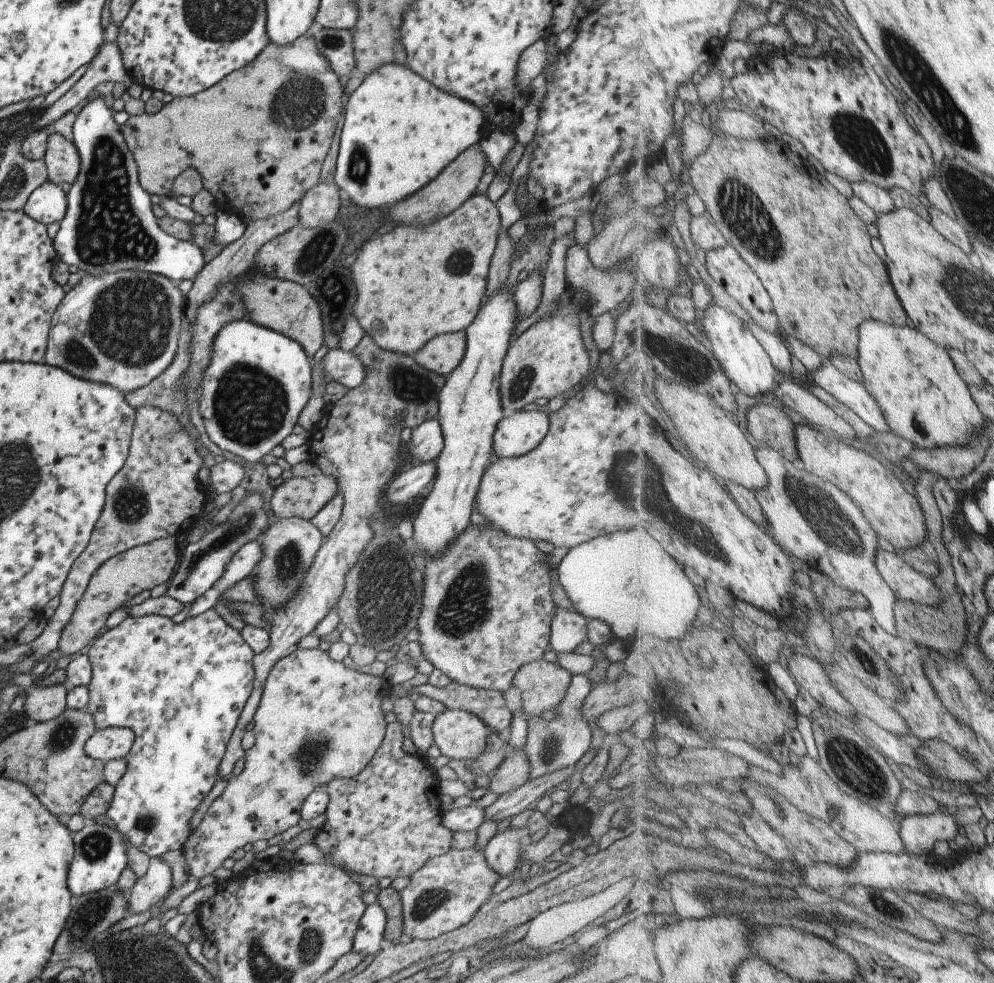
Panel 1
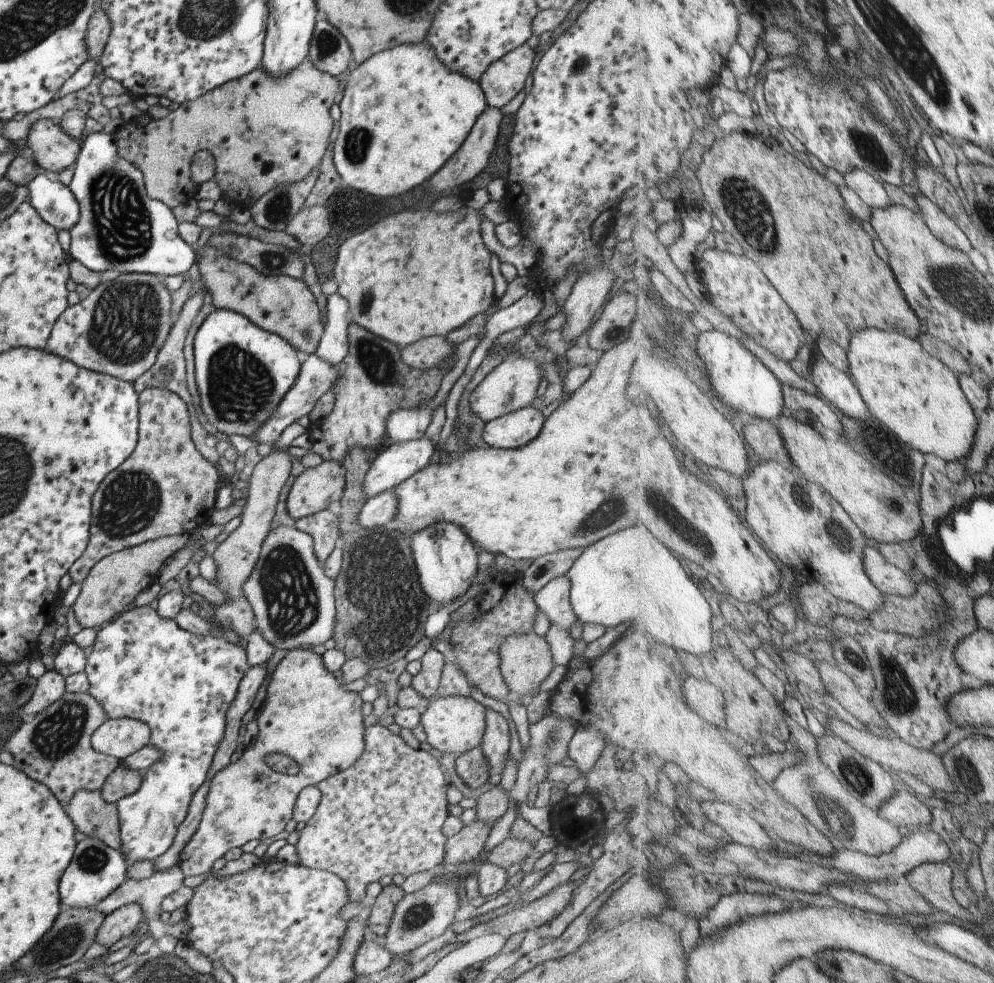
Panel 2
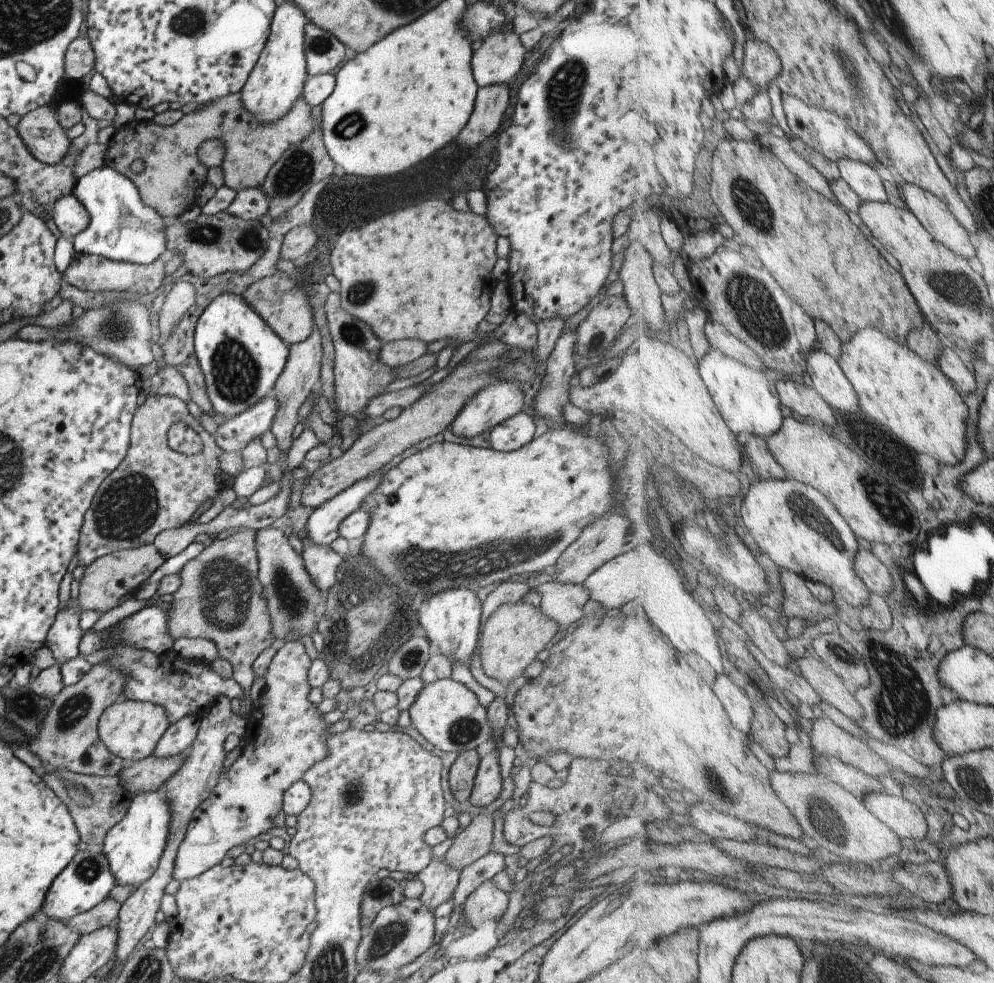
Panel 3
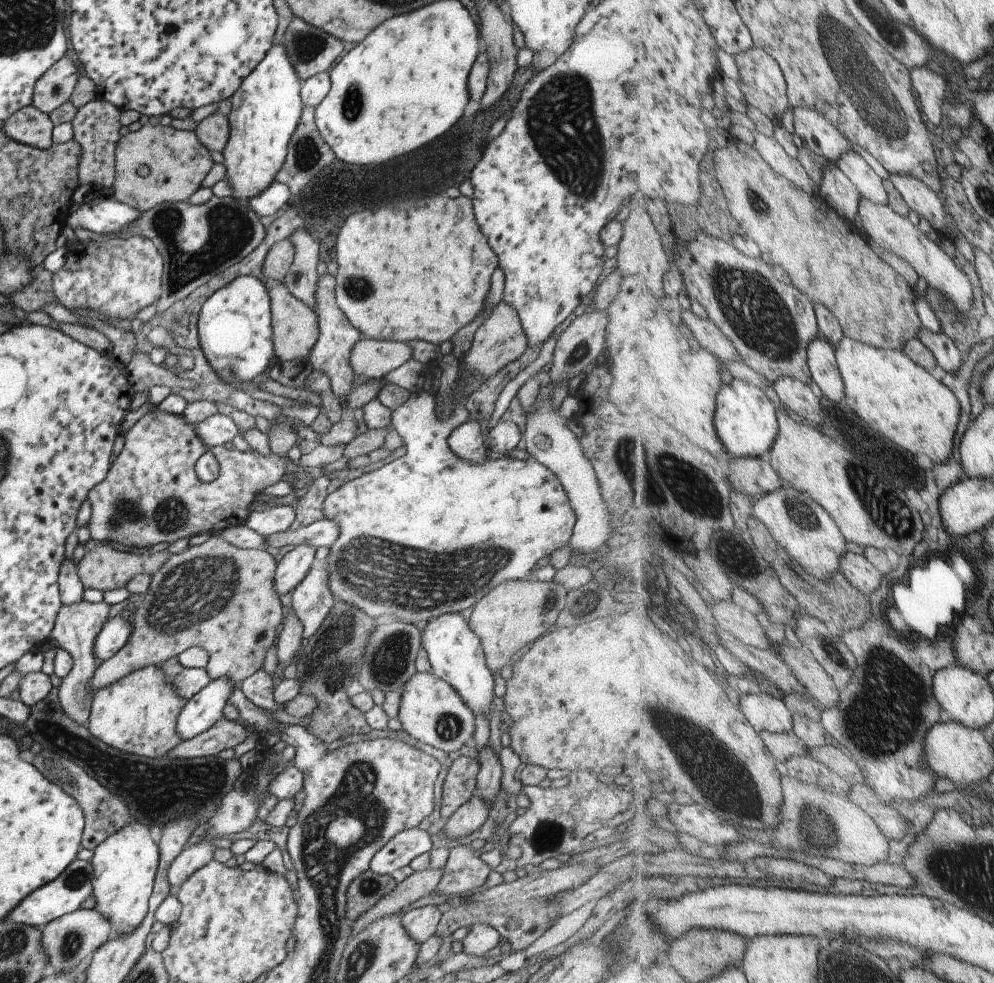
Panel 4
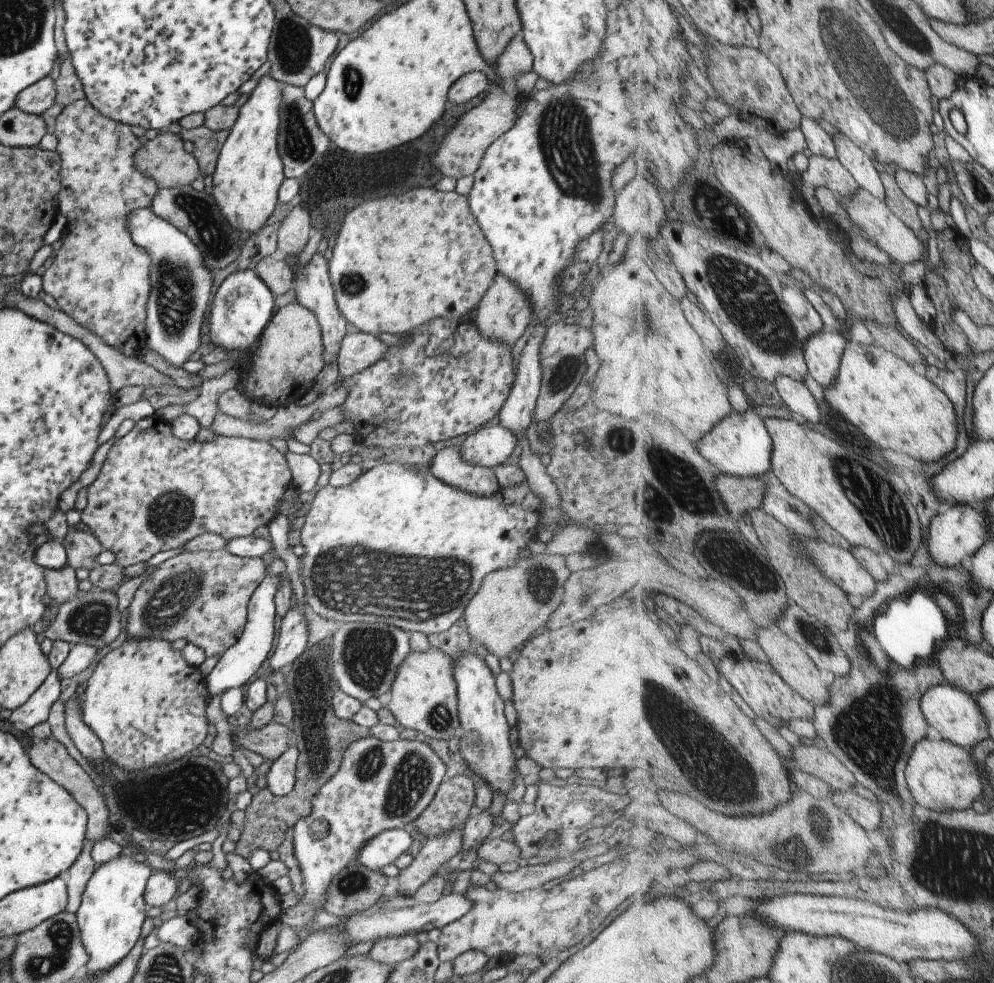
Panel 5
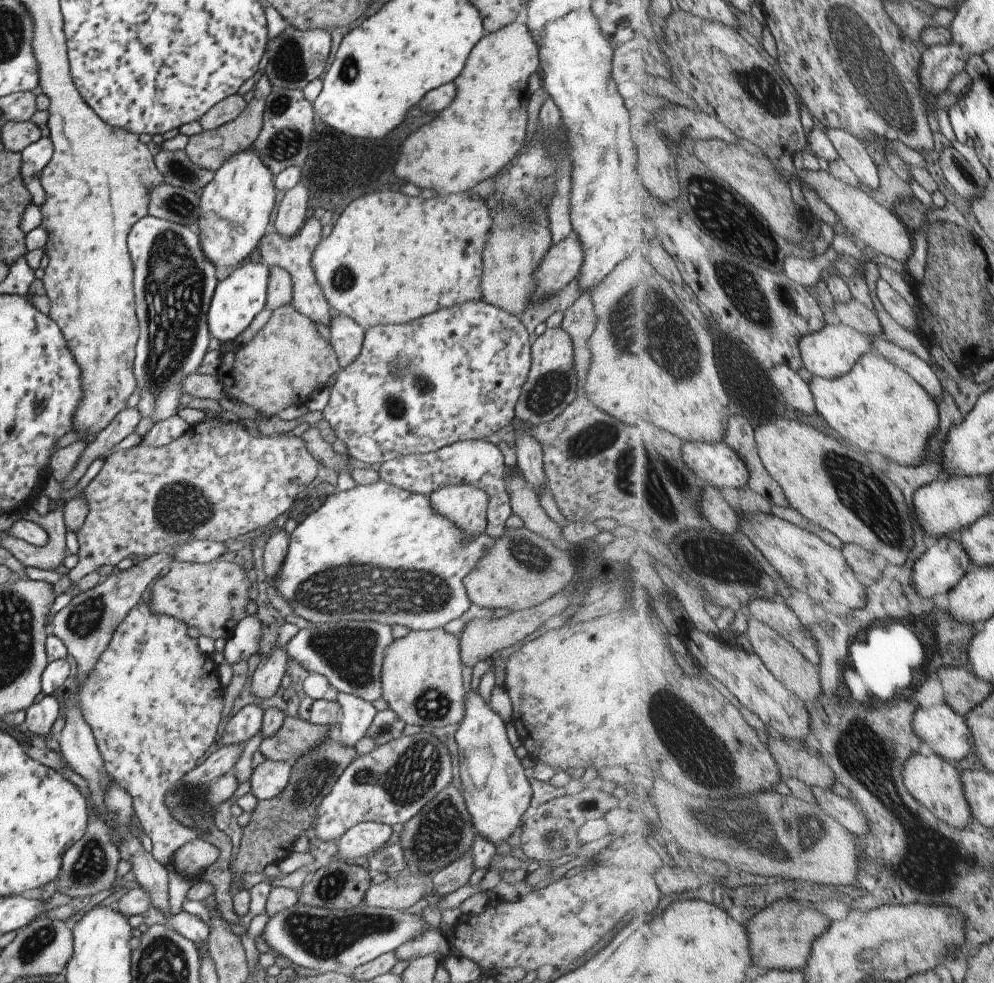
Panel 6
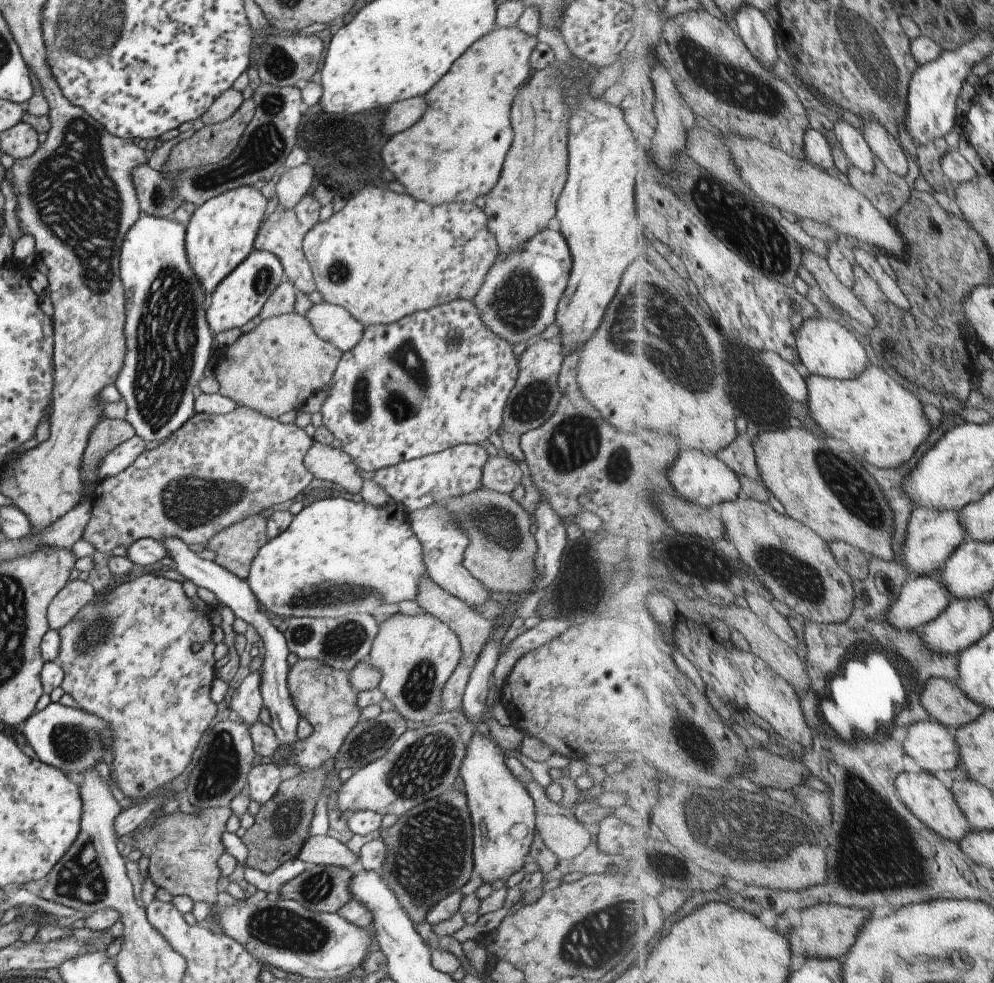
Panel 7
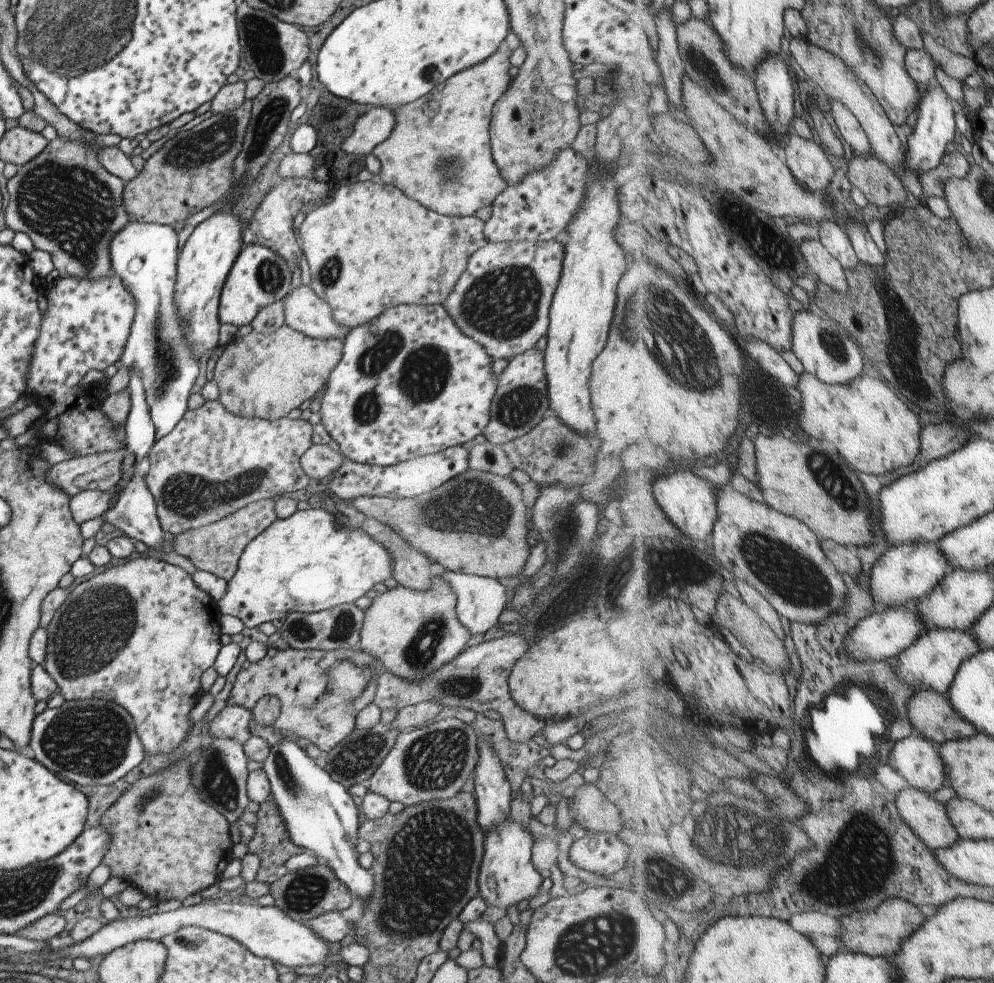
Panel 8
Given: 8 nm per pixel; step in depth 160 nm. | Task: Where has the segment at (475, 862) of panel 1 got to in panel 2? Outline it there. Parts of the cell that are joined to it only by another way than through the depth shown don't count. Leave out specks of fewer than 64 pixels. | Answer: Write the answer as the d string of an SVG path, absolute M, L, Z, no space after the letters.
M432 881L411 894L404 894L397 902L387 932L383 936L383 948L393 958L398 958L405 952L412 952L432 938L439 937L447 927L460 918L461 908L457 890L444 882Z

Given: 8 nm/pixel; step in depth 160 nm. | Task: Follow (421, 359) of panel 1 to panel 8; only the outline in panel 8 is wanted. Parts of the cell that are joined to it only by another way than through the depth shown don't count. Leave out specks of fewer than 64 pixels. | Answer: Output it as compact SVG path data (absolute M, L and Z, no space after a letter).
M307 285L291 290L282 299L283 325L316 339L343 340L347 327L339 325L322 301Z

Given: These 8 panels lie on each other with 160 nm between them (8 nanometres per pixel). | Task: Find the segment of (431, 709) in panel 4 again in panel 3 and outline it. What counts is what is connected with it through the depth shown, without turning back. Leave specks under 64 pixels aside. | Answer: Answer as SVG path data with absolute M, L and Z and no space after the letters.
M450 677L424 683L409 705L410 726L415 728L435 750L458 752L477 748L490 740L486 709L477 703L473 692Z

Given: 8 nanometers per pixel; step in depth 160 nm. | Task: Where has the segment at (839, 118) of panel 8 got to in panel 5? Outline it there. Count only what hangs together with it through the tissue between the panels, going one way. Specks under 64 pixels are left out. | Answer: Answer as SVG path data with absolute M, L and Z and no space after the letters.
M838 132L833 136L838 151L838 160L853 174L860 189L871 192L879 200L886 202L887 192L883 180L873 164L873 160L851 138Z

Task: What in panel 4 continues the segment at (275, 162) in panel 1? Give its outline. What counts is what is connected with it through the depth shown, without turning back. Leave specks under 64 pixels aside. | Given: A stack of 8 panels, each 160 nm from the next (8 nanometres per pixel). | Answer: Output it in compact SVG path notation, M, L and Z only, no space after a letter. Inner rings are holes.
M154 121L121 136L115 144L113 158L116 176L110 195L141 213L158 203L188 201L202 187L203 178L213 165L206 148L197 140L193 131L176 130ZM141 168L147 170L145 176L137 172Z

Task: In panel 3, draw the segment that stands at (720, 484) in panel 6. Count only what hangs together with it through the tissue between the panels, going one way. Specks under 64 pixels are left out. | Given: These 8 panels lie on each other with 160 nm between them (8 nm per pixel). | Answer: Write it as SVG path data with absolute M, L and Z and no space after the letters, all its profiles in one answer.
M714 347L699 360L699 368L711 396L714 396L715 404L737 436L745 439L752 436L766 439L781 430L784 423L782 397L767 373L740 363Z

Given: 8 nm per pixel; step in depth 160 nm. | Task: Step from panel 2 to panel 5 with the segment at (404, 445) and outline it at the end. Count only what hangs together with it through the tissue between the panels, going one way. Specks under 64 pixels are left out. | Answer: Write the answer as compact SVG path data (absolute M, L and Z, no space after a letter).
M269 574L264 580L253 590L249 604L247 604L247 622L245 628L239 636L239 640L230 648L227 648L217 664L213 666L213 670L205 677L205 688L207 688L207 698L211 698L219 692L225 692L231 688L241 687L250 676L252 676L261 663L265 660L271 644L273 644L273 620L275 620L274 603L275 592L281 588L279 584L283 578L277 575Z

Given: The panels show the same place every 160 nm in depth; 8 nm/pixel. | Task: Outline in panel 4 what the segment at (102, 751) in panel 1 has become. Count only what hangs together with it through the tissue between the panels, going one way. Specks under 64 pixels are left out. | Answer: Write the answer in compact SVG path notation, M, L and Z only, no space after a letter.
M147 665L98 688L90 700L85 727L101 743L124 753L163 757L182 741L176 731L176 720L186 702L176 693L173 683L165 682L157 665Z

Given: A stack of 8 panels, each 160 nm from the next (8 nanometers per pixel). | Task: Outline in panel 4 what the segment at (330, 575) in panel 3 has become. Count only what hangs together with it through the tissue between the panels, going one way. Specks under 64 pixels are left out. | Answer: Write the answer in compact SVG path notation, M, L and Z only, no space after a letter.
M325 564L319 569L310 569L291 592L291 608L301 624L301 635L310 637L319 628L333 606L329 592L329 576Z

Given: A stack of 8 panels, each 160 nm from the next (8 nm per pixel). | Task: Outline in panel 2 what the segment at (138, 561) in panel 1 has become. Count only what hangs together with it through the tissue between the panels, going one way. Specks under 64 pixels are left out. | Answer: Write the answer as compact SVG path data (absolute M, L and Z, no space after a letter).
M188 533L167 535L143 544L108 554L89 569L81 582L81 589L72 604L77 622L83 627L103 626L130 605L132 600L158 578L159 567L188 540Z

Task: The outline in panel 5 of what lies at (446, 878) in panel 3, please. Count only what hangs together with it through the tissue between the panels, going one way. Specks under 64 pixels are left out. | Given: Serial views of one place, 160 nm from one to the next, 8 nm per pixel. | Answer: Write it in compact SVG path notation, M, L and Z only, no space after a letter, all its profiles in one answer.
M415 934L385 938L373 944L369 950L369 958L377 964L387 964L387 966L398 964L403 960L408 960L418 950L418 947Z

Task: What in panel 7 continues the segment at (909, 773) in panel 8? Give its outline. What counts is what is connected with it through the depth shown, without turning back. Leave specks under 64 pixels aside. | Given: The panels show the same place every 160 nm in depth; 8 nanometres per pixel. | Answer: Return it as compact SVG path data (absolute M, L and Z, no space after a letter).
M929 718L929 723L913 723L904 747L921 770L929 774L949 772L961 764L960 748L954 730Z

